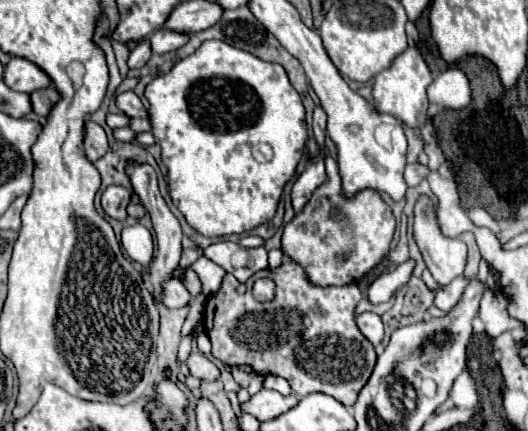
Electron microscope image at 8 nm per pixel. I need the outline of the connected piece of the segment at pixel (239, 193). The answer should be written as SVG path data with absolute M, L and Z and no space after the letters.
M206 40L202 42L202 46L178 60L174 64L174 68L168 74L156 76L148 86L146 86L146 98L150 102L150 122L152 122L152 134L156 136L160 148L162 148L162 162L168 168L168 188L170 188L170 196L172 202L178 206L178 210L186 216L188 224L192 228L196 228L200 234L210 236L210 238L218 238L218 236L232 236L232 234L242 234L242 232L250 232L254 228L258 228L264 222L270 222L276 214L282 190L286 186L286 182L294 176L296 166L302 158L302 150L306 144L306 124L305 108L302 103L302 98L294 86L290 84L286 70L280 64L272 64L272 62L264 62L258 56L244 52L240 48L234 48L222 40Z

